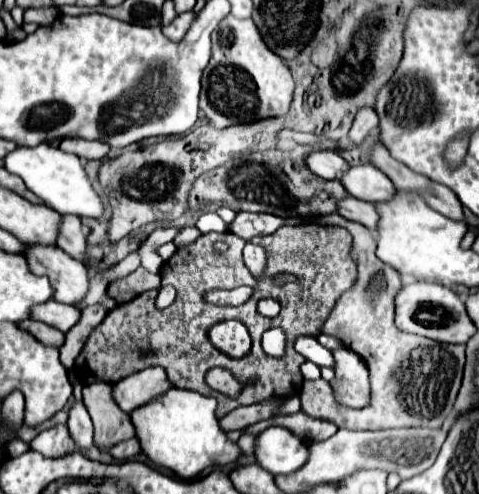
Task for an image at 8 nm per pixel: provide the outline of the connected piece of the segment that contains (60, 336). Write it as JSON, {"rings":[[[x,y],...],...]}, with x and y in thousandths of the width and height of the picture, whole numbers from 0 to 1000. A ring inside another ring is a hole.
{"rings":[[[54,646],[54,650],[42,650],[38,662],[54,666],[58,674],[67,674],[75,686],[84,686],[96,698],[121,698],[125,702],[134,694],[134,674],[125,674],[121,666],[109,666],[96,654],[84,654],[84,650],[71,650],[71,646]]]}

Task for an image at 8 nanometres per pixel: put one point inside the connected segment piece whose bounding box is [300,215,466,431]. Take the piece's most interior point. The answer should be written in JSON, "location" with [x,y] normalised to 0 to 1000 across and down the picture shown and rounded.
{"location":[866,769]}

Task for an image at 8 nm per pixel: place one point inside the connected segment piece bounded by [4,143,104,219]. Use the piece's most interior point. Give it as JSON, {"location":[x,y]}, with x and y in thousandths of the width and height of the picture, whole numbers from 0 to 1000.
{"location":[123,362]}

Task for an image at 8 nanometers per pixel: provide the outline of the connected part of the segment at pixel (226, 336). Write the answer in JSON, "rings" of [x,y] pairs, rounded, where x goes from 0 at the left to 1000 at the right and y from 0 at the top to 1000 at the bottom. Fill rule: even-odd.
{"rings":[[[474,648],[438,666],[438,690],[480,723],[505,723],[524,704],[524,684],[507,654]]]}

